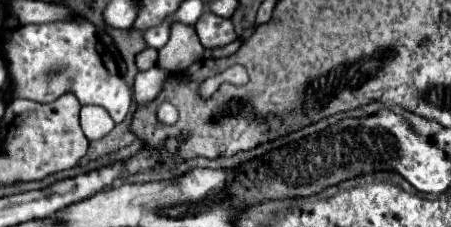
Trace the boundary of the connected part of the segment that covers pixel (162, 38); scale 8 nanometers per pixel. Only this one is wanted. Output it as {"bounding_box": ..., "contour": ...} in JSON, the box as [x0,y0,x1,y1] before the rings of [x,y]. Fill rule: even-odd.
{"bounding_box":[144,23,168,49],"contour":[[[162,23],[158,27],[152,27],[148,31],[144,31],[144,41],[148,47],[154,47],[154,49],[162,49],[168,41],[168,23]]]}

